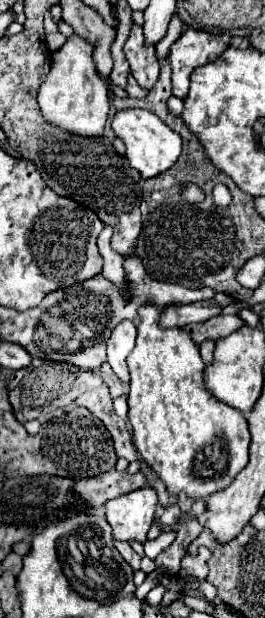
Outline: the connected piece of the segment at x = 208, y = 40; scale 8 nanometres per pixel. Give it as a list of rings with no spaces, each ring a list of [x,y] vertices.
[[[186,28],[182,36],[172,44],[170,68],[172,68],[172,94],[178,98],[188,96],[190,72],[210,60],[216,60],[228,48],[230,36],[210,36],[194,28]]]

